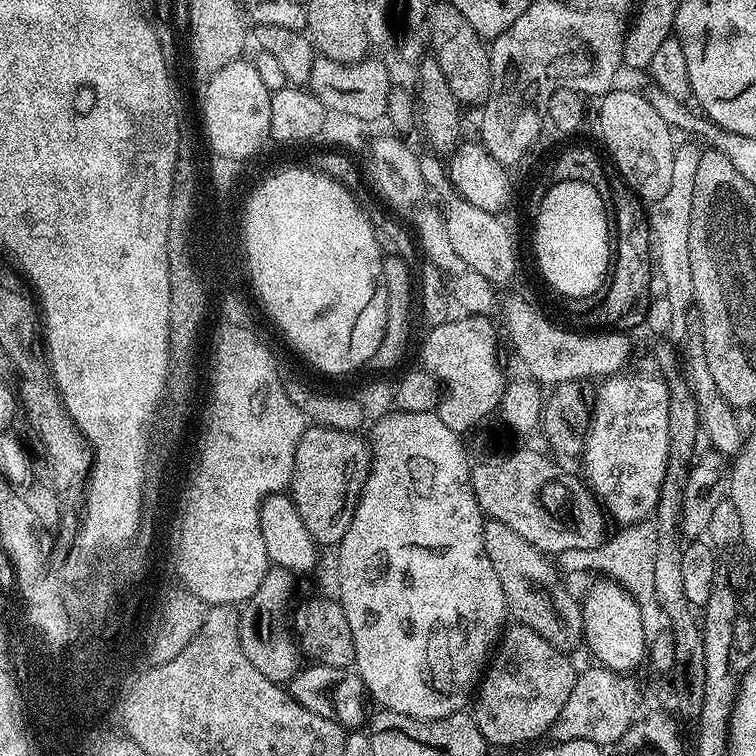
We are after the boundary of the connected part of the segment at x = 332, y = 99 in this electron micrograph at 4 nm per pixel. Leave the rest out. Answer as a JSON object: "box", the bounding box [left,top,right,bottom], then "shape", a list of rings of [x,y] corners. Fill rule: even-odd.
{"box":[307,55,390,120],"shape":[[[317,55],[312,63],[307,87],[324,104],[329,113],[341,112],[356,120],[376,120],[390,108],[388,92],[388,68],[380,60],[365,58],[356,64],[334,62],[330,58]]]}

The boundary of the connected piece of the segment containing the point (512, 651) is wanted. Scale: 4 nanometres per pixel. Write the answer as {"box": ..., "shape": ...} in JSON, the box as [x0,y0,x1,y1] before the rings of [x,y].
{"box":[472,623,577,748],"shape":[[[517,623],[505,627],[474,698],[476,709],[472,715],[484,740],[495,747],[512,748],[547,732],[549,735],[570,698],[570,690],[574,690],[577,675],[569,657],[550,646],[542,634],[534,634],[530,626]]]}

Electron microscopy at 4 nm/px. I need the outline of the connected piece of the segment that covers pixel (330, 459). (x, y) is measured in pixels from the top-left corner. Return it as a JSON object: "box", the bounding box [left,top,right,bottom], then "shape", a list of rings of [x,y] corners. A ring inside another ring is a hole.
{"box":[290,431,370,545],"shape":[[[312,431],[298,442],[294,454],[294,470],[290,495],[296,503],[298,514],[302,522],[306,524],[306,530],[311,534],[317,545],[339,545],[341,538],[346,534],[350,526],[350,518],[354,518],[356,509],[356,497],[364,489],[364,483],[368,477],[368,465],[370,463],[370,448],[365,437],[358,434],[355,437],[341,436],[337,432]]]}

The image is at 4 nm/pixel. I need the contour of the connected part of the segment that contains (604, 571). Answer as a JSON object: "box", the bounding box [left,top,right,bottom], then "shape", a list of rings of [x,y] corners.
{"box":[556,521,670,642],"shape":[[[651,521],[623,525],[605,539],[600,547],[575,548],[557,553],[556,564],[563,573],[580,574],[594,570],[596,574],[615,580],[634,598],[642,619],[643,636],[646,642],[658,638],[661,633],[670,630],[669,615],[658,605],[658,594],[655,593],[655,555],[657,553],[656,532]]]}

